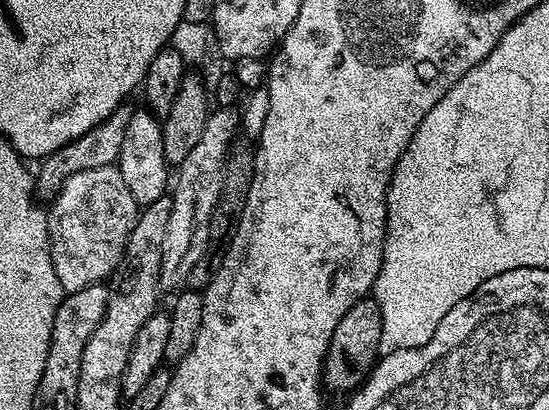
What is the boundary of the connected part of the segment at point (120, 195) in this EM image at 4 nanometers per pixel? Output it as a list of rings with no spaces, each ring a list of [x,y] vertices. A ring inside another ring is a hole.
[[[115,164],[97,166],[97,170],[81,170],[81,174],[73,174],[73,178],[69,178],[58,196],[54,197],[52,204],[55,205],[49,208],[47,234],[51,241],[53,270],[57,270],[57,278],[64,293],[76,292],[90,284],[106,281],[119,267],[141,211],[141,205],[133,198],[118,167]]]

